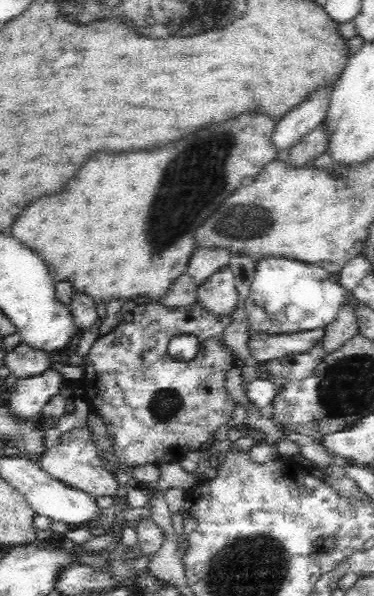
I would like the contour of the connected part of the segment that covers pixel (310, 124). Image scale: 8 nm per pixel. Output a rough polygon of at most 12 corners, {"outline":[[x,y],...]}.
{"outline":[[333,87],[310,95],[278,121],[277,151],[288,151],[323,123]]}

